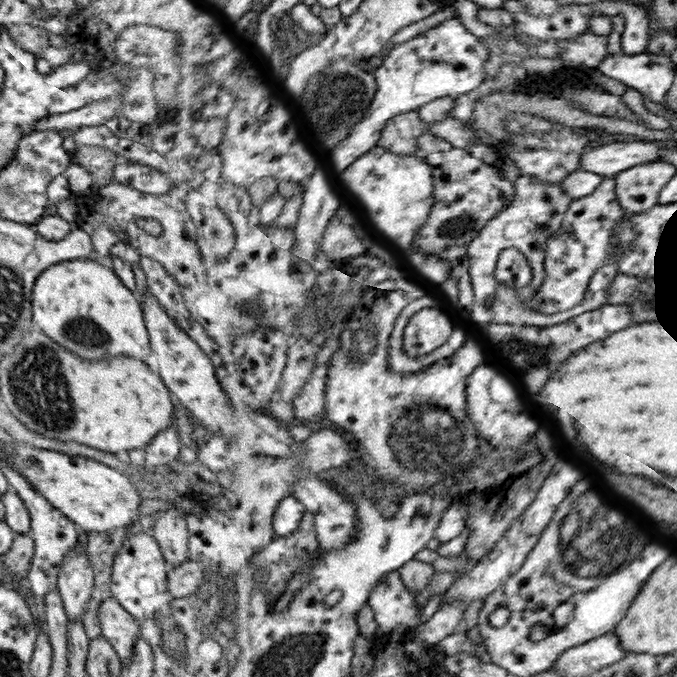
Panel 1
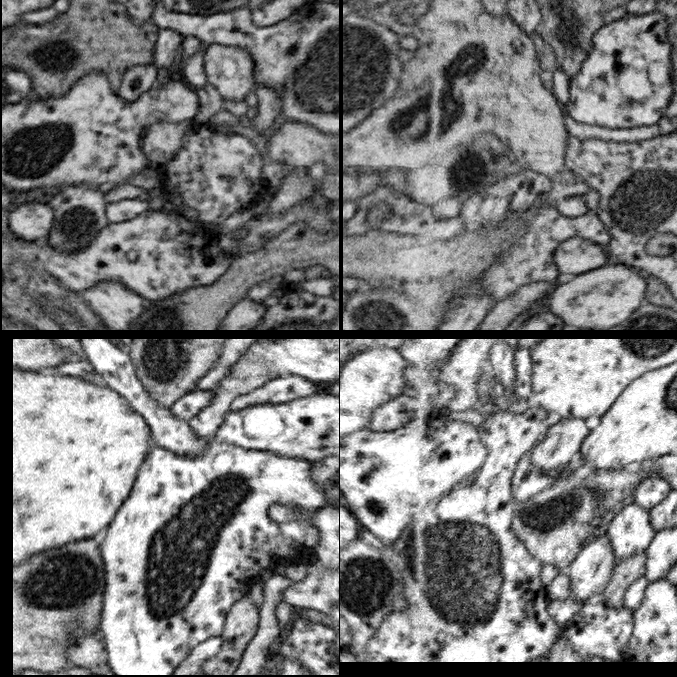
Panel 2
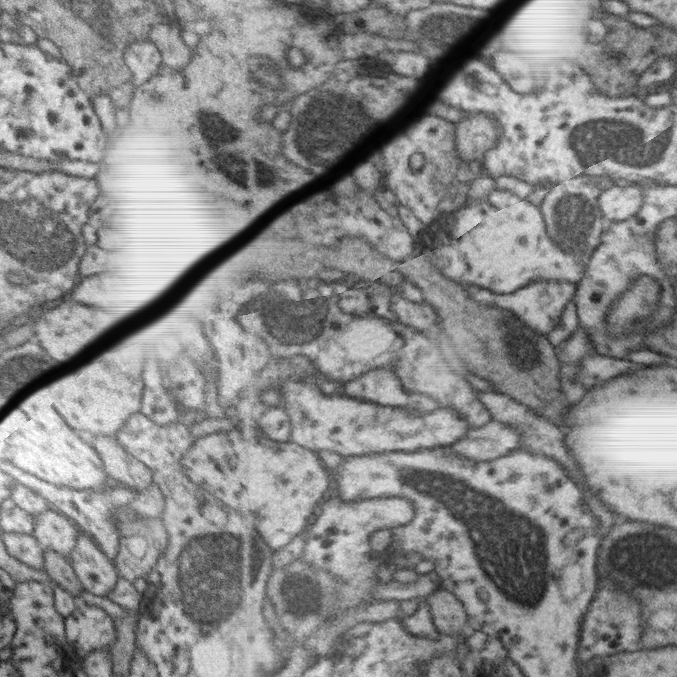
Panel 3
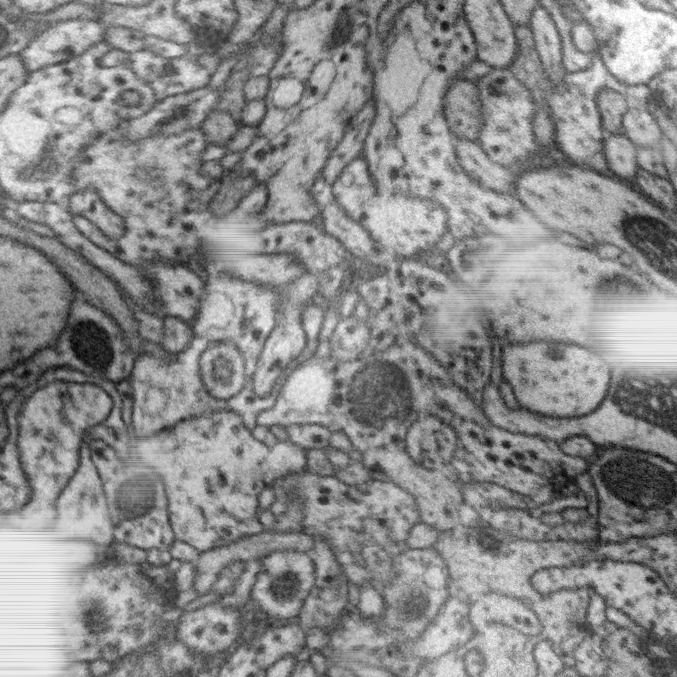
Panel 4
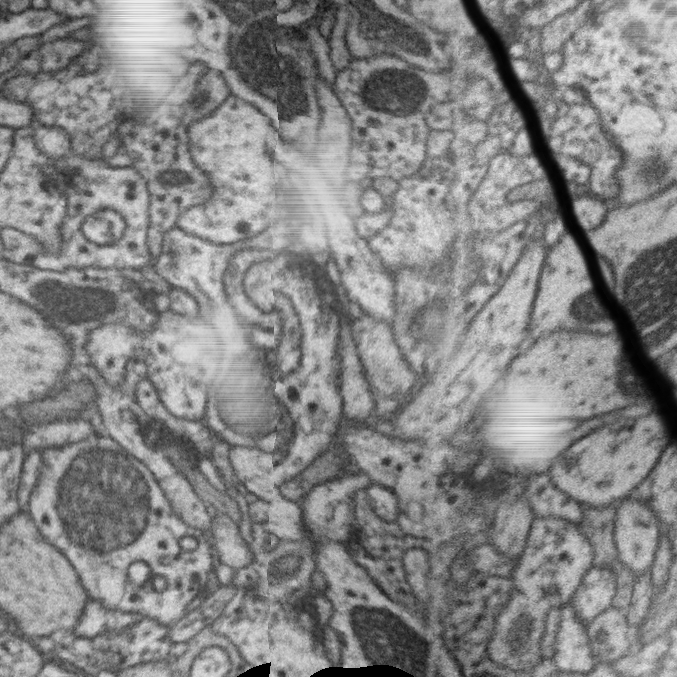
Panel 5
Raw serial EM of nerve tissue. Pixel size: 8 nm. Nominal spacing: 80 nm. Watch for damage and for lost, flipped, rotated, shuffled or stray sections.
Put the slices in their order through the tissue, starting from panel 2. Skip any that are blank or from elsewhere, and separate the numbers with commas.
2, 3, 4, 1, 5

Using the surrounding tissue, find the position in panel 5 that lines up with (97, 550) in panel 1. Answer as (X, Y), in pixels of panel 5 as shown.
(610, 519)

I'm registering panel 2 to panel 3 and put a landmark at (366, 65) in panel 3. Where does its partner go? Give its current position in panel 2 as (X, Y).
(309, 12)

